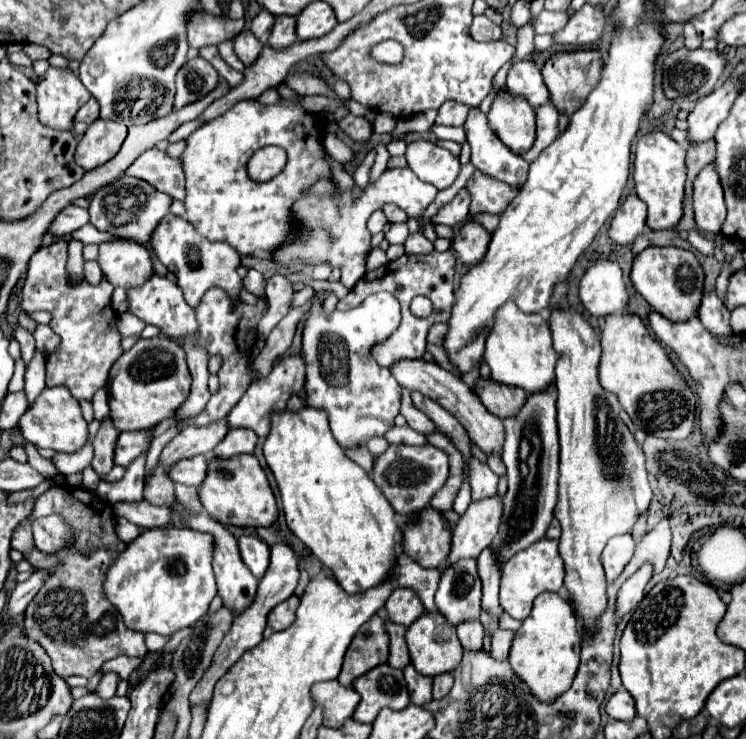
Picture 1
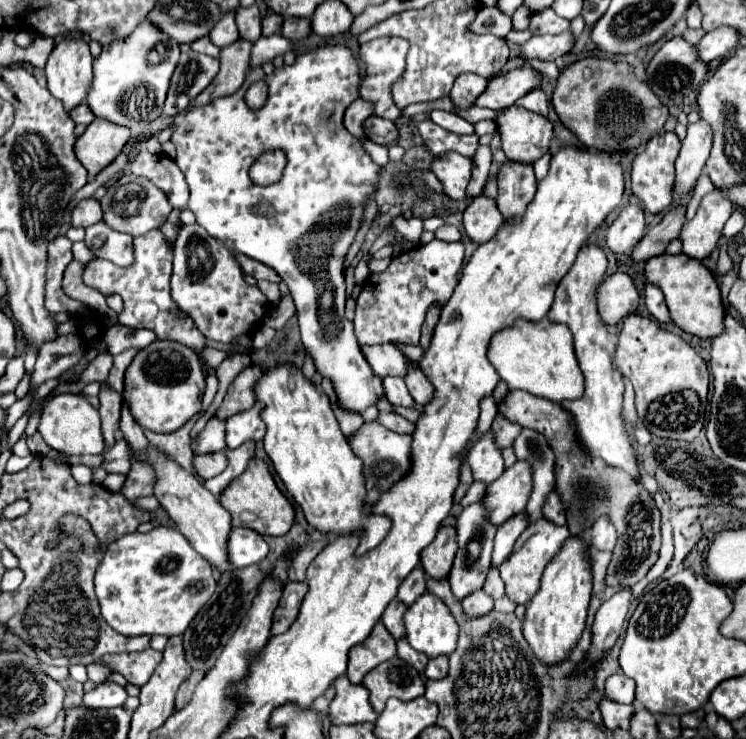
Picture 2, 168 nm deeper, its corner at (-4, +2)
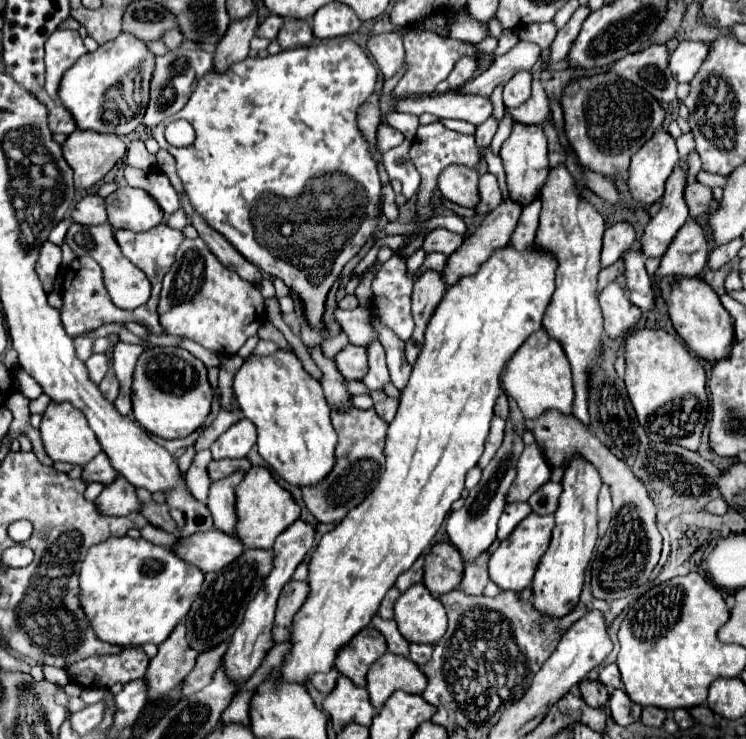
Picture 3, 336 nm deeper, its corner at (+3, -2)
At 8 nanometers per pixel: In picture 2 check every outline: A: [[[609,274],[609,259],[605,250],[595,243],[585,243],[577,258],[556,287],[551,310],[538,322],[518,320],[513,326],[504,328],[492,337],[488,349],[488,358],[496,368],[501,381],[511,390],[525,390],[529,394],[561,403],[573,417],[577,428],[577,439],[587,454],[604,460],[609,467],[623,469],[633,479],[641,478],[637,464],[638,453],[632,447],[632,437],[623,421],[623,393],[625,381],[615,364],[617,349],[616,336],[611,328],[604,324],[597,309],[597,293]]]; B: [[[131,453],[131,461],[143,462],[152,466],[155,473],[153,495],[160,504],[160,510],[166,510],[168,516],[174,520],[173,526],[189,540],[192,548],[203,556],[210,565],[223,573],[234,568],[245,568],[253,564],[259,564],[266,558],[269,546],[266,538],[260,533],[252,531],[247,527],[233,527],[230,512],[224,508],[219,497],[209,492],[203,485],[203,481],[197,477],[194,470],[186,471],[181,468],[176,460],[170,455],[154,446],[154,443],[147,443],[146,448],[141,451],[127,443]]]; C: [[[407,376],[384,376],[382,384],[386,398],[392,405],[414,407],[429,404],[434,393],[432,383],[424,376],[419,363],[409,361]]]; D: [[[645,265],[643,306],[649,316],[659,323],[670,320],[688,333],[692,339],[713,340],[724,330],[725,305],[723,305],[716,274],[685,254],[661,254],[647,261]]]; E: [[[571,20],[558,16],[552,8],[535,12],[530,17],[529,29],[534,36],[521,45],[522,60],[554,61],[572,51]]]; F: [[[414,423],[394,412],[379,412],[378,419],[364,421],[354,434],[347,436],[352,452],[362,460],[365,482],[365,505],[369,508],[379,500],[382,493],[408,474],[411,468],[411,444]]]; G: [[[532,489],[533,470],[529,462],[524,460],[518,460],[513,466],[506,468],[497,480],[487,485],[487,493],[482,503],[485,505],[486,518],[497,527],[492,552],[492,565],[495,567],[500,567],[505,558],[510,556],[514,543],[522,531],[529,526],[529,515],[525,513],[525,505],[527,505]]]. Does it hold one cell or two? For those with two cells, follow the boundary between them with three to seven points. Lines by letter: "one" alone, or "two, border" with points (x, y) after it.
A: two, border (547, 318), (562, 323), (571, 334), (574, 355), (583, 379), (582, 395), (560, 402)
B: two, border (233, 527), (226, 540), (227, 557), (231, 566)
C: two, border (403, 377), (405, 387), (415, 403)
D: two, border (646, 280), (653, 283), (663, 293), (671, 319)
E: two, border (568, 28), (561, 33), (534, 35)
F: two, border (378, 419), (385, 427), (410, 435)
G: two, border (524, 511), (519, 511), (512, 515), (497, 527)

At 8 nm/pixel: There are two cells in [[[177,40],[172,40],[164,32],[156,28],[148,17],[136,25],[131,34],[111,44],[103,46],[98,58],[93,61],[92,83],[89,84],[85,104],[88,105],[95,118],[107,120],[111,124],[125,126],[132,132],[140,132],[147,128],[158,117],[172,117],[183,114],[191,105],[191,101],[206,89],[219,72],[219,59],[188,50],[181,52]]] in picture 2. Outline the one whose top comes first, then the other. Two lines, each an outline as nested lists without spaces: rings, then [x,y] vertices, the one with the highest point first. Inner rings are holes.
[[[146,17],[131,34],[103,46],[93,61],[92,83],[85,99],[94,117],[125,126],[132,132],[140,132],[161,117],[170,79],[180,58],[178,45],[177,40],[172,40]]]
[[[192,50],[181,52],[170,79],[162,116],[183,114],[190,107],[191,101],[212,83],[217,72],[219,59]]]

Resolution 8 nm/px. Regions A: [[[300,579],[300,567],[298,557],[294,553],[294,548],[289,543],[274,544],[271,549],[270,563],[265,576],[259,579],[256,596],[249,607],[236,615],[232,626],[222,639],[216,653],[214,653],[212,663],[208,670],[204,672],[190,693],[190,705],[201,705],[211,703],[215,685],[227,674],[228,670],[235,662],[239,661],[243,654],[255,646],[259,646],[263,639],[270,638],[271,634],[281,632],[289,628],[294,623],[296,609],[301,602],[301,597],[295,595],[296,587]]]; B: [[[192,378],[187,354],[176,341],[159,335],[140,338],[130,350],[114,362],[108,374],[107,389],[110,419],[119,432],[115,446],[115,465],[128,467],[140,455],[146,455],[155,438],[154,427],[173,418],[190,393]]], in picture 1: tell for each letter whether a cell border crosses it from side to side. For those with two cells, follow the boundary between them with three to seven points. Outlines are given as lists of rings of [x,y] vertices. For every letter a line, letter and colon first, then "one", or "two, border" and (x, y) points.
A: two, border (294, 595), (292, 594), (277, 604), (267, 614), (265, 628), (262, 632), (263, 638)
B: two, border (153, 427), (136, 430), (119, 432)

